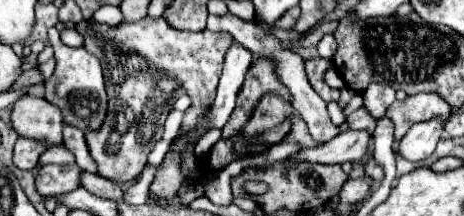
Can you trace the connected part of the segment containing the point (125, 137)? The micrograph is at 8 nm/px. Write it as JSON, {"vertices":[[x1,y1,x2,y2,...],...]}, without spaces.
{"vertices":[[143,18,139,22,133,22,133,24,119,24,119,26,89,26,87,20,79,22,77,24,77,30,83,32,85,36,85,48,91,50,99,60,101,60,101,66,103,66,103,76,105,76,105,90,107,90,107,114,105,114,105,120,103,124,97,128,97,130,85,130,85,140,87,140,87,148,89,148,89,154,93,156,95,164,97,164,97,172,117,184,125,184,125,182,131,182,145,166,145,158,149,156,149,152,153,150,153,146,157,144,157,140,161,138,163,134,163,122,173,106,173,100,177,100,181,94,189,94,193,104,195,104,195,114,201,114,201,102,205,98,215,98,215,88,217,88,217,82,219,82,219,76,221,76,221,68,223,68,223,56,225,56,225,50,229,48,229,42,233,42,233,36,229,32,209,32,209,30,201,30,201,32,181,32,181,30,173,30,165,18]]}

